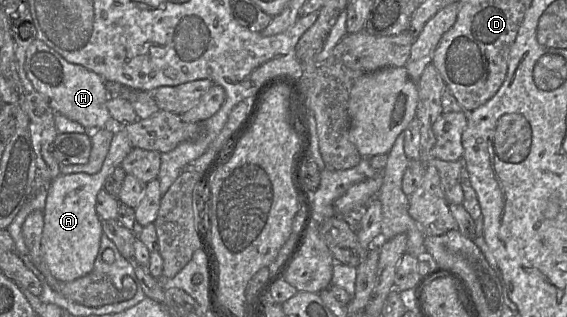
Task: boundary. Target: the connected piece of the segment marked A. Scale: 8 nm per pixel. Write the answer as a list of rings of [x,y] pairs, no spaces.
[[[114,125],[114,136],[99,172],[59,175],[48,186],[41,251],[51,274],[60,281],[73,281],[93,270],[103,234],[102,220],[96,212],[96,198],[106,177],[132,150],[123,125]]]

